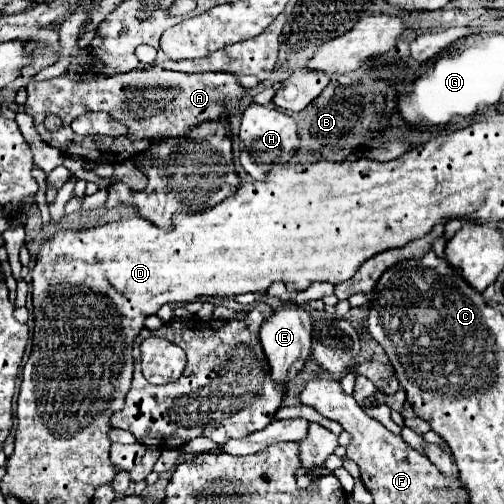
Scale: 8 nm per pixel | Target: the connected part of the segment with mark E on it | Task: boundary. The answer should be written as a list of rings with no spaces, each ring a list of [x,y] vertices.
[[[292,301],[280,303],[280,307],[266,319],[260,327],[262,351],[270,365],[270,375],[274,377],[274,385],[284,385],[294,379],[310,357],[310,337],[312,337],[312,319],[310,313],[302,305],[292,305]]]

